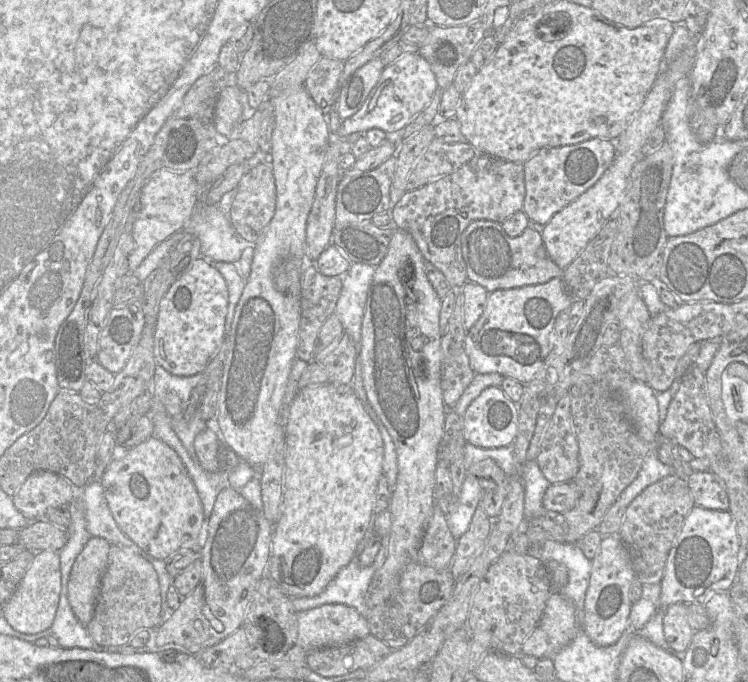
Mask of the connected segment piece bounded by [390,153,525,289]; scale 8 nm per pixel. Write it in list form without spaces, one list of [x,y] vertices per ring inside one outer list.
[[[477,153],[457,171],[406,192],[390,214],[393,226],[408,232],[426,262],[443,273],[450,285],[461,289],[468,281],[461,252],[461,236],[475,220],[503,223],[523,210],[525,198],[524,163],[514,163]]]

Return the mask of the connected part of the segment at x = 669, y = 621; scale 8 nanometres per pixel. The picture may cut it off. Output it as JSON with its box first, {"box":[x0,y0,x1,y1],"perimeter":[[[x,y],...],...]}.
{"box":[663,603,694,652],"perimeter":[[[676,603],[664,609],[663,632],[671,651],[686,652],[694,635],[689,623],[688,604]]]}

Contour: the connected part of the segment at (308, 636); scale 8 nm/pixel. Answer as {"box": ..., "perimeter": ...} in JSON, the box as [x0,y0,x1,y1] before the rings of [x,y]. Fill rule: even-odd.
{"box":[296,604,370,652],"perimeter":[[[324,604],[297,612],[296,618],[298,644],[306,652],[340,646],[370,634],[365,617],[345,604]]]}

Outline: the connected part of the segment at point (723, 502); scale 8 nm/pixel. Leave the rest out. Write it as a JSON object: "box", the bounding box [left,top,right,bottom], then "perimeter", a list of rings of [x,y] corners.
{"box":[687,471,729,511],"perimeter":[[[711,471],[690,472],[687,484],[697,506],[729,511],[729,497],[723,482]]]}

